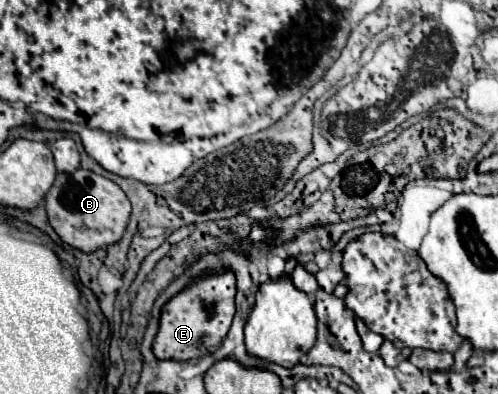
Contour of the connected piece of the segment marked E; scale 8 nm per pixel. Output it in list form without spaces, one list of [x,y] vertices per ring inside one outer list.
[[[232,273],[210,275],[196,279],[182,293],[172,297],[160,317],[160,329],[154,339],[154,355],[158,359],[200,359],[210,353],[210,347],[216,347],[226,337],[230,323],[234,319],[234,295],[236,295],[236,279]]]

